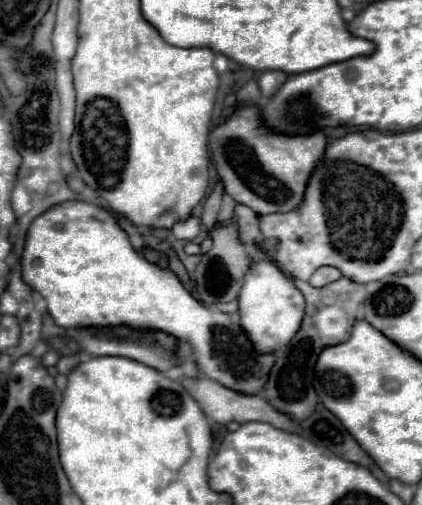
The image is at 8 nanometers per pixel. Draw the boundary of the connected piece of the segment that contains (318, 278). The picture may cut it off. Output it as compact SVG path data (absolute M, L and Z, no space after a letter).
M322 266L322 268L318 268L314 274L312 274L312 278L308 280L314 288L322 288L322 286L326 286L326 284L330 284L330 282L336 282L338 278L342 278L342 274L338 272L338 268L330 268L330 266Z

